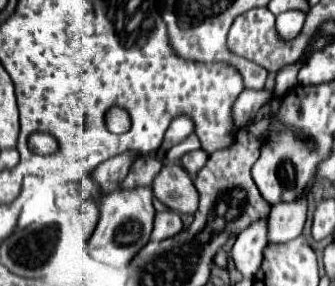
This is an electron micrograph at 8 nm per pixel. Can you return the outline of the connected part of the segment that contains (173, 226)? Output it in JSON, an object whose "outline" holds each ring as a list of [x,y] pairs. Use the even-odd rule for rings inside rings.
{"outline":[[[166,210],[166,212],[156,212],[154,218],[154,230],[150,234],[150,240],[164,240],[164,238],[172,238],[182,230],[182,220],[176,212]]]}

